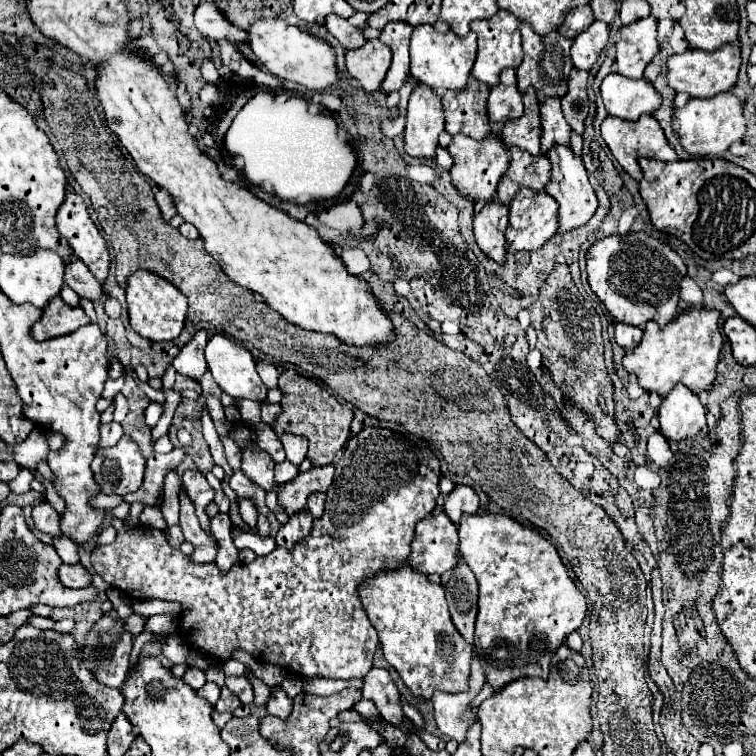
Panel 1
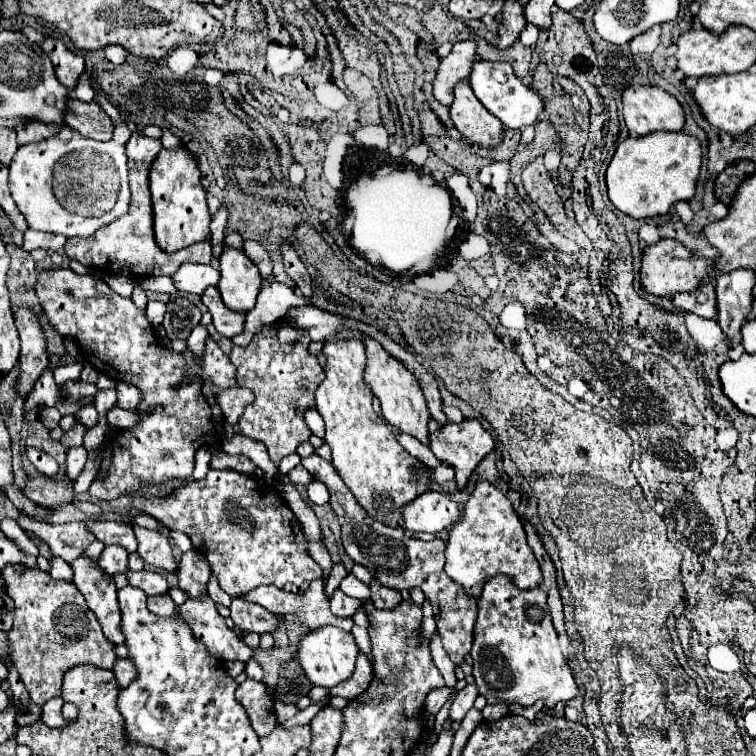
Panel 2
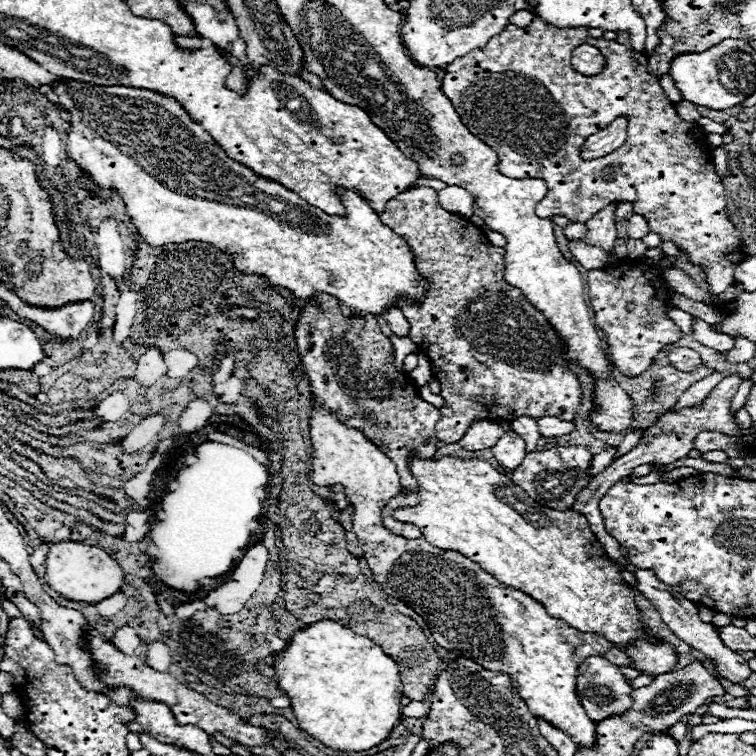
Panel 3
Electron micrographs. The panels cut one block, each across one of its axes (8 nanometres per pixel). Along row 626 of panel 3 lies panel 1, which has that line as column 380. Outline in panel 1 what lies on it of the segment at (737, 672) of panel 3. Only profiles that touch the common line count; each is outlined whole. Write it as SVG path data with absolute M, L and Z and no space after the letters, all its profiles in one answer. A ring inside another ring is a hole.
M372 668L366 676L364 676L364 688L362 688L362 696L372 700L380 712L380 716L400 728L402 722L406 720L404 712L402 712L402 704L400 704L400 694L396 684L392 682L390 674L384 668Z

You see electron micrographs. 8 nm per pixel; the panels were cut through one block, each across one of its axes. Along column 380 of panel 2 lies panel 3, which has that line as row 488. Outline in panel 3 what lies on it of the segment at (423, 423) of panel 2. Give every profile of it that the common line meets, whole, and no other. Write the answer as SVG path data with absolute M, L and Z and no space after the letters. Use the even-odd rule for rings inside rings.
M318 404L310 420L310 438L314 448L312 482L318 486L342 484L346 488L356 510L352 530L382 590L420 614L442 648L476 660L486 670L508 674L534 716L542 716L568 732L578 746L590 746L594 742L594 720L588 718L576 696L576 668L584 658L602 656L614 644L600 634L580 632L564 620L552 618L532 596L498 582L460 552L434 548L422 536L404 538L392 534L382 524L382 512L404 490L396 464L362 432L340 424L332 412Z

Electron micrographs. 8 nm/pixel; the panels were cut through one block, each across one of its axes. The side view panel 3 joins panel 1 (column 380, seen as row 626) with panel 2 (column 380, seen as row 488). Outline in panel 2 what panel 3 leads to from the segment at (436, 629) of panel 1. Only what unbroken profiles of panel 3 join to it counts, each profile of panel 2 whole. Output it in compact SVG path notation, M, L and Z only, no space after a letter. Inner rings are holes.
M328 340L324 344L326 378L316 390L316 408L326 422L324 442L332 450L332 466L354 494L366 514L390 528L404 524L402 510L432 484L432 470L410 456L372 410L372 390L364 382L364 344L362 340Z

